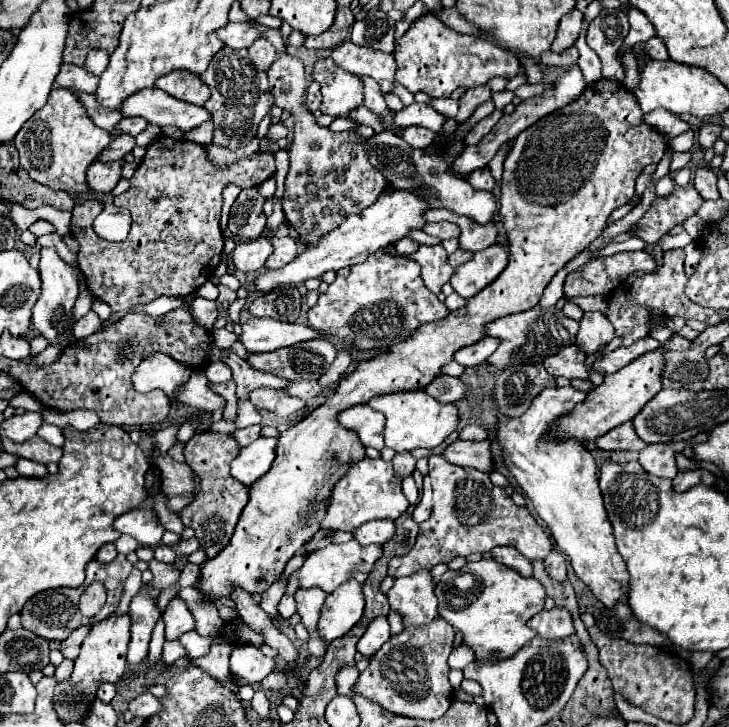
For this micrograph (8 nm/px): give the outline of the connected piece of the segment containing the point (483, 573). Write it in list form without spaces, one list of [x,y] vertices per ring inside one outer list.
[[[480,559],[478,563],[470,563],[470,573],[480,581],[480,591],[476,599],[464,609],[450,609],[448,605],[448,587],[446,581],[436,585],[436,597],[440,601],[438,613],[444,617],[454,629],[462,633],[462,645],[474,651],[474,661],[490,663],[502,661],[512,657],[522,645],[526,645],[536,633],[526,625],[530,617],[544,609],[544,587],[534,577],[520,577],[514,569],[494,561],[494,559]]]

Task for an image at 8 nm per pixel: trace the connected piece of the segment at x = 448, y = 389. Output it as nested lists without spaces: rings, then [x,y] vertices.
[[[442,375],[438,379],[434,379],[424,391],[438,399],[440,403],[454,403],[458,399],[462,399],[466,395],[466,385],[460,383],[456,377],[448,377],[448,375]]]

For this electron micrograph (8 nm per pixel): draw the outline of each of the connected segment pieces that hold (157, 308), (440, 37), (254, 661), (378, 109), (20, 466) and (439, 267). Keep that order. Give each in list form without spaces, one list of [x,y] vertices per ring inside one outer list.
[[[158,297],[158,299],[154,299],[154,301],[148,303],[148,305],[134,305],[132,311],[146,313],[146,315],[150,315],[150,317],[162,317],[164,313],[174,311],[174,309],[180,307],[182,303],[184,303],[182,297]]]
[[[426,13],[410,25],[398,41],[394,57],[398,65],[396,81],[410,93],[422,91],[430,97],[450,97],[456,87],[478,87],[492,77],[512,79],[520,71],[520,63],[512,53],[492,45],[490,41],[478,41],[472,35],[460,35],[448,29],[434,13]]]
[[[236,645],[230,655],[230,673],[244,685],[258,687],[258,683],[274,671],[274,659],[262,655],[252,645]]]
[[[360,77],[360,81],[364,83],[364,105],[384,119],[384,125],[388,131],[398,133],[398,129],[392,127],[392,113],[384,103],[384,97],[382,97],[382,91],[378,89],[378,83],[372,77]]]
[[[18,459],[16,469],[18,469],[18,473],[20,473],[22,477],[36,477],[36,479],[42,479],[42,477],[48,475],[48,471],[46,471],[44,465],[34,463],[34,461],[30,461],[30,459]]]
[[[422,244],[414,255],[410,255],[410,259],[422,265],[422,279],[424,283],[428,283],[428,289],[436,295],[440,293],[442,285],[448,283],[450,275],[454,273],[454,269],[446,261],[448,255],[441,244],[434,246]]]

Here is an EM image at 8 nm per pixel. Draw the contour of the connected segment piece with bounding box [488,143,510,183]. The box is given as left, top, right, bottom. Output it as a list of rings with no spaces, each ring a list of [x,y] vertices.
[[[504,143],[502,147],[500,147],[500,153],[492,159],[492,163],[488,165],[490,167],[490,171],[492,171],[492,177],[496,179],[496,183],[500,183],[502,181],[502,163],[504,163],[504,157],[506,157],[506,149],[510,147],[510,143]]]

